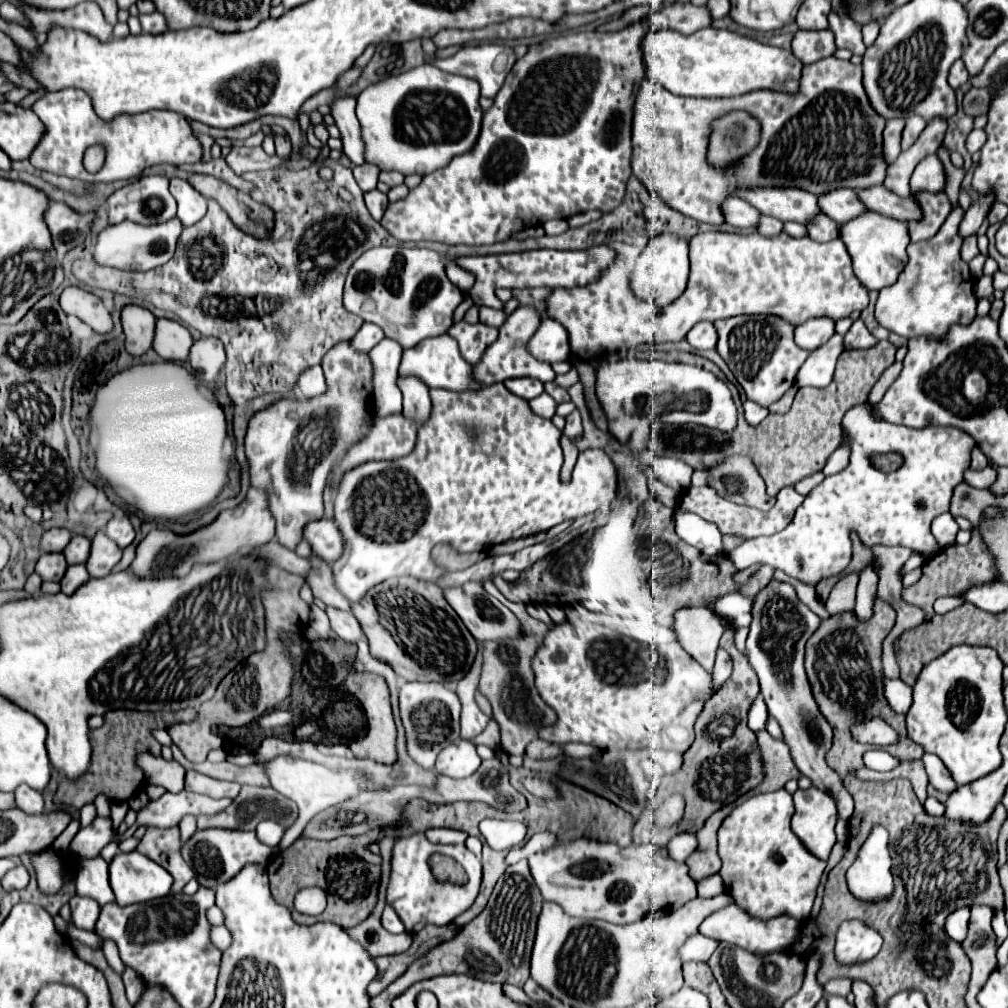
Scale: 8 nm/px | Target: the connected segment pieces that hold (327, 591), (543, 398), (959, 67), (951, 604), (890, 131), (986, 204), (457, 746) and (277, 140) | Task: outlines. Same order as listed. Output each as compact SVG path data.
M310 556L310 570L304 576L304 582L312 588L314 598L322 600L326 606L350 610L350 602L344 596L340 596L340 592L332 586L332 572L324 560Z
M544 392L538 398L530 400L530 408L534 410L534 414L538 414L542 418L552 418L554 412L556 412L556 402Z
M958 60L958 62L952 66L950 76L948 76L950 86L952 86L952 88L960 88L968 78L970 78L970 76L968 76L968 70L966 70L964 62L962 62L962 60Z
M938 598L933 605L934 611L937 614L944 614L944 612L948 612L948 610L954 610L956 606L960 606L960 602L962 602L962 598Z
M892 120L892 122L886 122L886 128L882 132L882 138L884 138L884 150L882 150L882 156L888 164L892 164L898 154L900 154L900 134L902 134L902 128L904 128L904 120Z
M980 194L980 198L974 204L970 204L970 208L968 208L968 212L960 224L960 234L964 238L970 234L976 234L976 230L984 222L984 218L986 218L986 214L994 202L996 202L996 198L992 194Z
M458 740L450 746L446 746L438 758L436 758L436 770L440 774L452 776L452 778L464 778L468 774L474 774L480 766L480 756L476 754L476 746L468 740Z
M276 134L276 136L274 136L274 144L276 144L276 154L278 154L282 160L288 160L290 150L292 150L288 138L282 136L282 134Z

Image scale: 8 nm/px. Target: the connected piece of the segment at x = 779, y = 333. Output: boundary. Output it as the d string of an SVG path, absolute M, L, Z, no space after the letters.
M732 316L716 320L714 326L718 330L718 354L734 372L748 400L764 408L776 402L794 384L800 366L810 354L794 342L796 326L780 316Z

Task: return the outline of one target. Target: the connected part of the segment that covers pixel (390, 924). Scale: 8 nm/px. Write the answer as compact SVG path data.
M386 906L384 912L382 912L382 926L384 926L388 932L392 932L392 934L404 932L404 924L400 922L400 918L396 918L396 914L394 914L394 910L392 910L390 906Z

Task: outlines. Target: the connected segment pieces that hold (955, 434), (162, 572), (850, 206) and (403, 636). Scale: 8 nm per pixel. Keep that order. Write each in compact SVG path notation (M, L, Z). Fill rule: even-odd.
M868 404L854 406L846 412L842 424L848 430L852 440L852 456L848 468L842 472L824 478L804 502L798 506L794 520L772 538L748 540L742 546L726 552L732 564L738 570L744 570L756 562L780 568L790 576L796 576L812 586L816 586L818 576L810 576L810 556L808 542L818 536L818 522L840 522L846 530L856 530L864 546L906 546L914 548L926 556L938 552L936 538L930 532L930 522L942 512L948 512L950 496L956 484L964 480L964 470L970 466L970 450L976 444L970 434L958 428L906 428L888 422L876 422L868 414ZM896 452L902 456L900 468L894 472L882 472L872 468L872 454L890 454Z
M248 490L246 500L232 508L222 510L214 522L178 536L170 530L150 530L144 540L136 546L136 556L128 570L138 578L184 578L194 564L208 564L208 562L222 562L238 550L244 548L258 548L268 544L274 538L274 518L266 504L266 494L260 490Z
M836 188L820 194L818 206L828 218L832 218L838 224L844 224L856 218L858 214L866 212L866 206L860 206L860 200L856 198L854 190L848 188Z
M398 576L370 588L350 610L370 644L370 654L386 662L404 680L458 682L472 666L478 642L458 614L444 602L442 590L414 576Z

